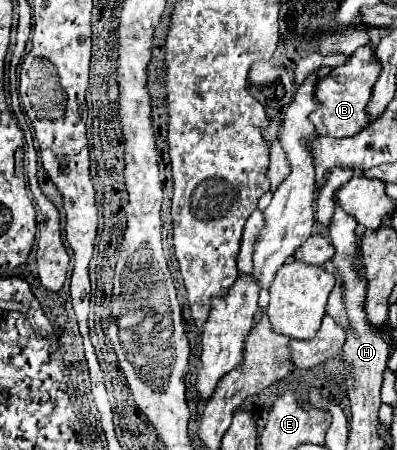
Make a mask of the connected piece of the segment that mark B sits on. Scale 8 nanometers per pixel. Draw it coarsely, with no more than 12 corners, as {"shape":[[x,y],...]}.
{"shape":[[357,49],[315,85],[319,135],[341,139],[369,125],[365,107],[381,71]]}

